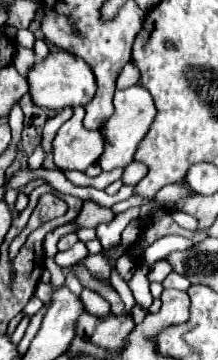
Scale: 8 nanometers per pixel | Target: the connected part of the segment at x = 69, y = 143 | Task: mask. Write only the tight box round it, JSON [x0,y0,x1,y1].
[53,107,105,171]

